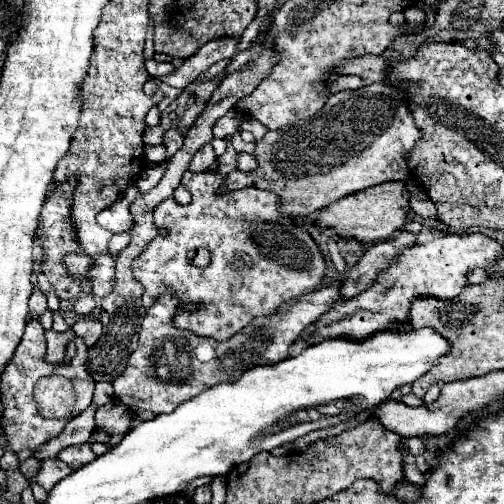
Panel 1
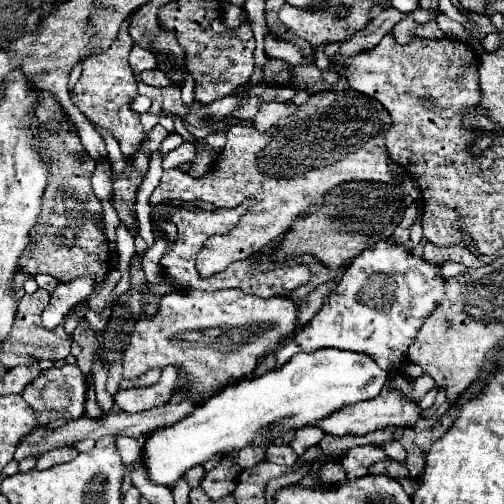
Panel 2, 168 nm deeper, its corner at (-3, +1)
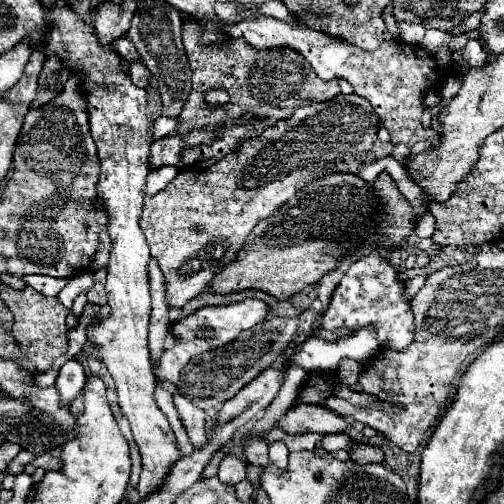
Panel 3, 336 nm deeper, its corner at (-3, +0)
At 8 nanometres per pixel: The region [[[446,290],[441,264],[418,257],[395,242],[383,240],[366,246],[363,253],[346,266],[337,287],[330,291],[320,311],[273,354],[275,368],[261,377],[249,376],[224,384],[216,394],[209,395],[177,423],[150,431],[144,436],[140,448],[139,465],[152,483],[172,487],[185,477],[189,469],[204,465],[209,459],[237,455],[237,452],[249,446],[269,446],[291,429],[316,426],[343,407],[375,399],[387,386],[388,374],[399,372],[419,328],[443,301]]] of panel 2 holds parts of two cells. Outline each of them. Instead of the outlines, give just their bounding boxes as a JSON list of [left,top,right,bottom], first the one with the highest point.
[[273,240,446,374],[141,347,388,487]]

